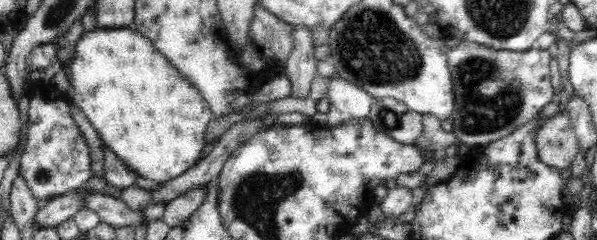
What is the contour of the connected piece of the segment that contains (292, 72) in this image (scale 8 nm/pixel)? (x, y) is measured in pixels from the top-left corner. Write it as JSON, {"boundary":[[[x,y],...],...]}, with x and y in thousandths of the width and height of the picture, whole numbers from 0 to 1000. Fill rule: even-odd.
{"boundary":[[[514,104],[489,108],[489,213],[479,250],[472,304],[486,333],[489,396],[513,408],[519,383],[519,346],[529,313],[533,258],[526,242],[524,125]]]}

